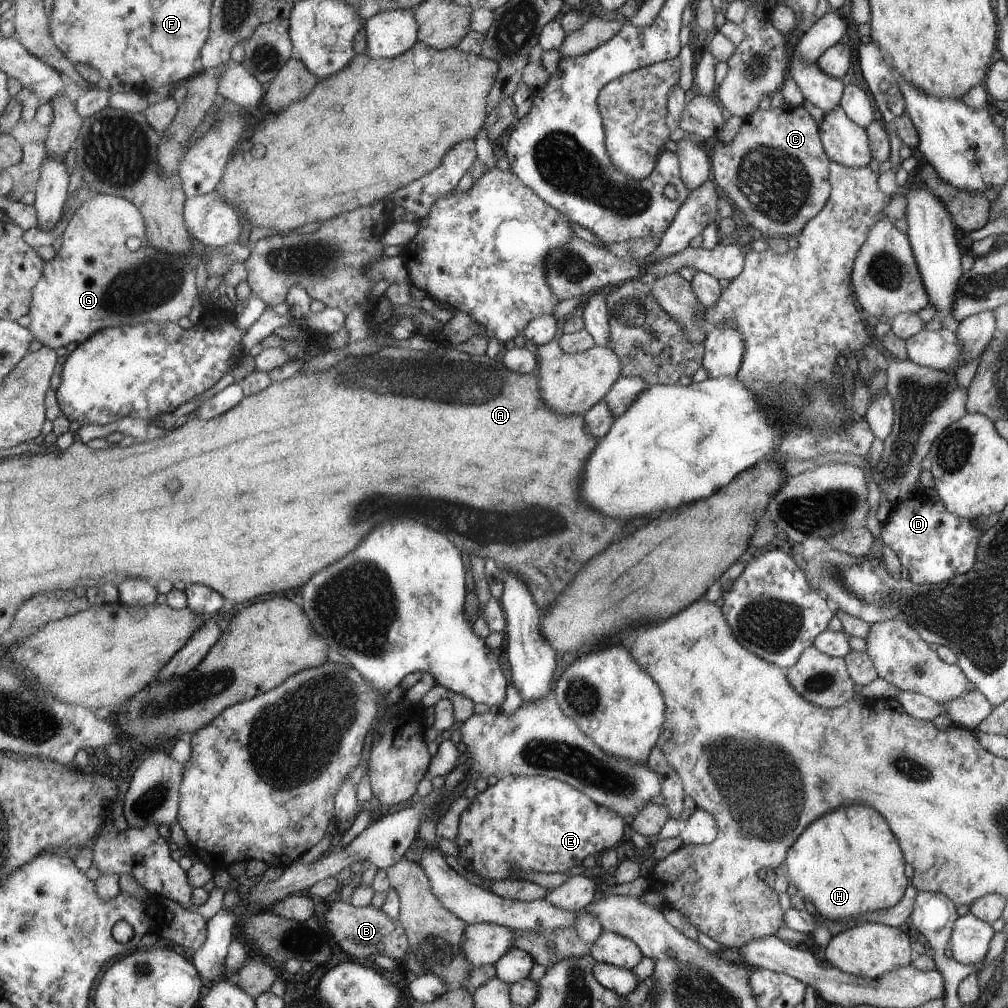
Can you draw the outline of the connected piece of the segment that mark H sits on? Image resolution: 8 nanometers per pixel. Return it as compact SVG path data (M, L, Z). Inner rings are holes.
M854 803L850 808L836 808L828 816L822 816L800 835L787 852L785 860L787 878L798 889L804 902L808 900L809 909L820 913L829 921L851 919L863 912L892 908L903 898L908 878L904 874L904 857L896 836L890 832L888 822L870 806Z

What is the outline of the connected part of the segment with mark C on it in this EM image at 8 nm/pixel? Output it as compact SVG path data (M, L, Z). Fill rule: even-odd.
M802 106L788 107L788 108L773 108L769 110L756 109L752 114L749 114L736 133L736 136L729 142L723 143L722 141L716 141L713 144L713 148L709 150L710 162L712 169L712 180L717 184L717 188L720 190L722 196L727 199L731 204L734 204L735 208L739 209L745 214L745 223L747 226L753 226L760 230L762 234L766 234L769 237L799 237L800 232L807 226L807 223L815 218L820 211L823 210L824 205L828 202L831 196L831 181L830 181L830 158L827 155L825 148L823 147L823 141L821 140L819 126L817 122L810 116L810 113Z

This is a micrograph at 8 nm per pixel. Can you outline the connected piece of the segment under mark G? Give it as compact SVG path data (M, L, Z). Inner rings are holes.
M104 193L99 194L96 198L89 200L82 208L79 208L79 211L67 226L62 237L63 245L61 251L56 254L56 257L52 261L48 262L43 279L40 281L39 286L35 288L35 299L33 300L30 312L33 323L32 326L28 326L28 328L31 328L34 334L38 335L38 341L40 341L43 346L57 349L62 348L62 346L68 346L70 342L74 341L80 345L88 339L91 339L97 332L106 330L107 328L137 325L150 321L153 323L177 323L178 318L190 314L190 308L192 308L192 304L194 304L194 300L196 300L196 294L198 294L198 288L196 288L196 260L198 260L198 255L203 256L206 248L206 246L200 244L200 242L194 242L193 250L188 255L173 255L169 252L156 250L156 248L152 247L150 242L147 241L145 220L143 219L140 208L124 197L105 195ZM134 237L141 241L141 246L136 251L128 249L126 245L128 238Z

